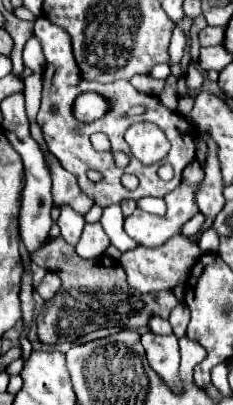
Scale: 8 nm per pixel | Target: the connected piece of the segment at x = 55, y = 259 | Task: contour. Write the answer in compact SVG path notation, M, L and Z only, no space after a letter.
M61 236L51 238L51 242L33 254L31 258L35 264L45 268L47 272L55 272L61 278L61 288L57 294L47 300L37 316L37 332L43 344L57 344L57 342L73 342L83 334L101 330L101 328L121 328L121 330L139 330L147 326L153 316L169 318L173 306L179 300L173 296L171 290L161 290L155 294L141 294L135 292L127 280L123 266L109 256L99 256L93 260L83 260L77 256L75 248L67 244Z

